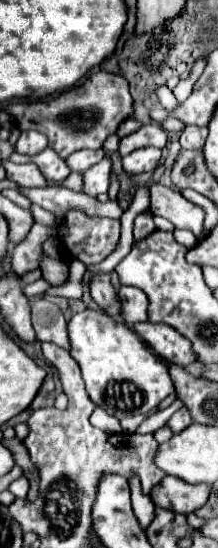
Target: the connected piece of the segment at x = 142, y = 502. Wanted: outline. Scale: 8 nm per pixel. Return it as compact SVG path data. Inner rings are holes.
M135 477L131 479L131 501L133 501L133 513L135 513L141 529L147 531L147 527L155 519L155 505L151 503L149 495L139 493L139 481Z

